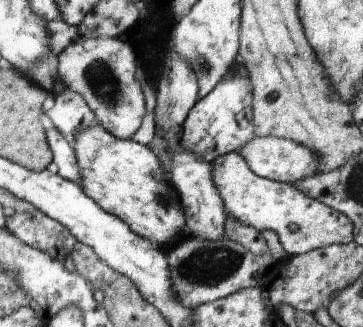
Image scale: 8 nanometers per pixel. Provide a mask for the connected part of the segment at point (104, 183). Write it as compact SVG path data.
M95 122L77 131L71 146L80 172L81 189L104 211L122 219L135 234L157 247L169 241L175 244L184 237L181 234L181 226L185 224L186 217L181 200L178 198L178 191L169 182L169 177L165 176L158 157L148 145L137 144L132 139L117 139L113 134L103 132L103 127Z

